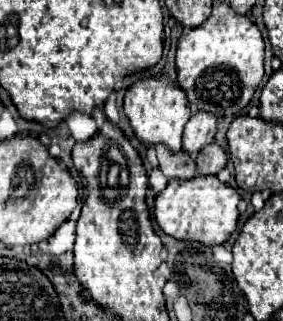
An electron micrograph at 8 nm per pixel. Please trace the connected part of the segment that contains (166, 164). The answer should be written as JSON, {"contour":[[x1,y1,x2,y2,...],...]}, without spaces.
{"contour":[[156,146,158,152,158,162,160,170,166,176,166,180,190,180,196,176,196,164,194,160,180,152,180,154,168,154,164,146]]}

